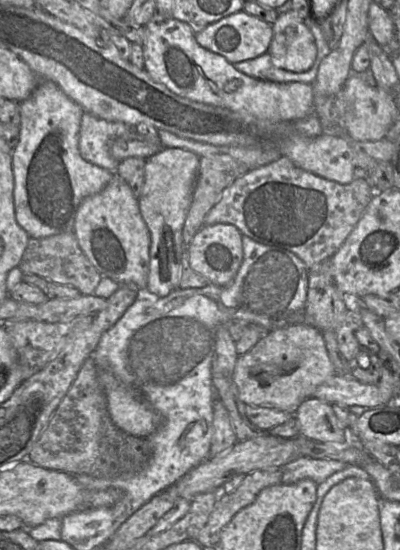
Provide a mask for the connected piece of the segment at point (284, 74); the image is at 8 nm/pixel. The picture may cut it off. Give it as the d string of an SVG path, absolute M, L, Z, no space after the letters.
M264 53L256 58L234 64L234 67L253 78L274 82L312 83L317 77L317 70L321 61L315 61L313 66L305 72L292 72L274 66L271 56Z

